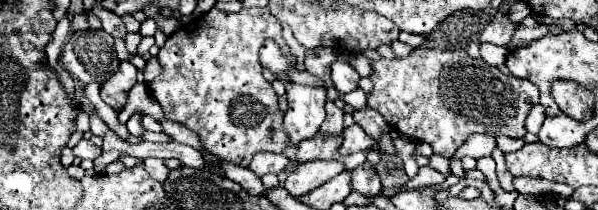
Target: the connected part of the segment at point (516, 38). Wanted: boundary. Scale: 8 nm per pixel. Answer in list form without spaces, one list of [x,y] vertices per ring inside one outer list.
[[[539,25],[539,27],[535,27],[535,29],[527,29],[527,27],[523,27],[523,29],[517,29],[517,33],[513,35],[513,39],[511,39],[511,47],[525,47],[525,45],[529,45],[531,41],[537,41],[537,39],[541,39],[541,37],[545,37],[545,35],[559,35],[559,33],[563,33],[563,29],[561,27],[547,27],[547,25]]]

